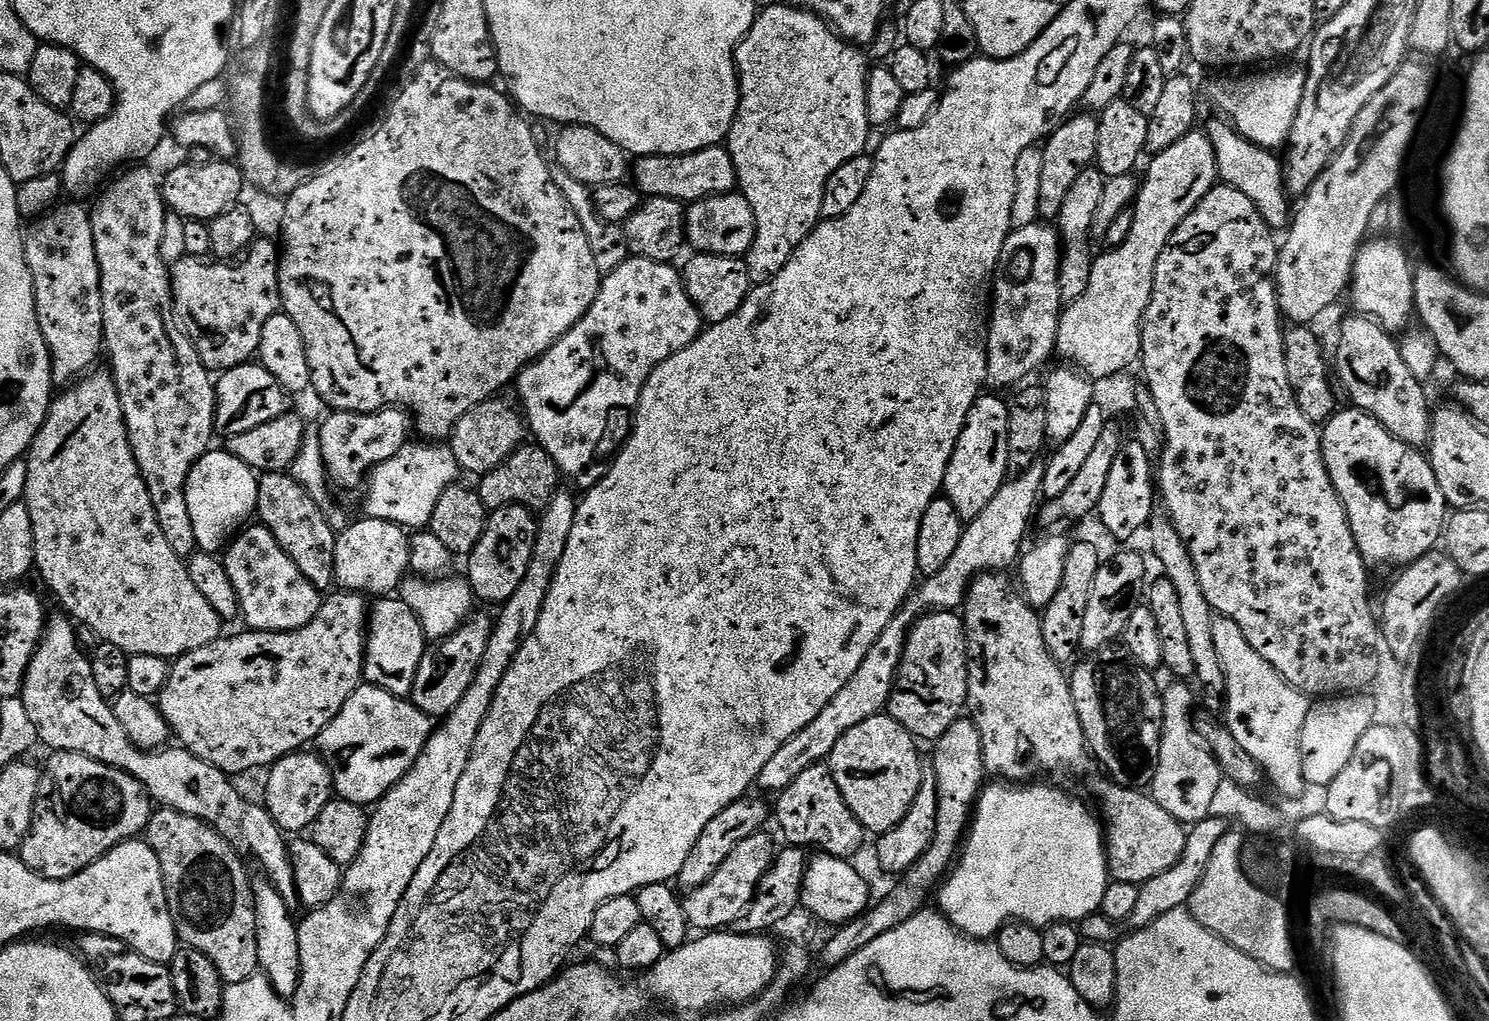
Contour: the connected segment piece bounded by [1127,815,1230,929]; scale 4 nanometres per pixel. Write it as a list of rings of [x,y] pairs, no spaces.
[[[1211,815],[1191,825],[1187,829],[1186,850],[1182,852],[1182,858],[1170,870],[1166,870],[1166,874],[1158,874],[1158,878],[1150,878],[1150,882],[1140,885],[1138,903],[1134,905],[1134,914],[1130,914],[1127,923],[1133,929],[1145,928],[1162,918],[1162,914],[1185,907],[1191,901],[1194,890],[1198,890],[1198,882],[1202,882],[1202,874],[1206,874],[1206,866],[1210,866],[1210,854],[1214,854],[1214,846],[1222,842],[1228,831],[1229,821]]]

